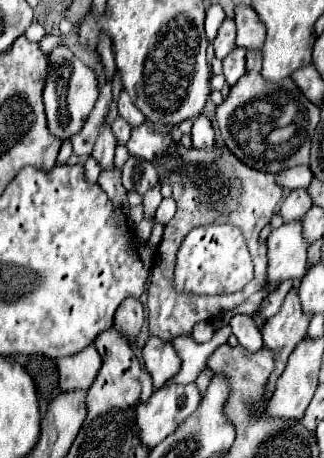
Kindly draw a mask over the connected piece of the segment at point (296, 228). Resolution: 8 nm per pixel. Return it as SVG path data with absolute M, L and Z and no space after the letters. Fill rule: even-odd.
M301 221L285 223L271 231L267 239L269 269L265 291L277 289L285 279L301 279L307 273L307 247Z

